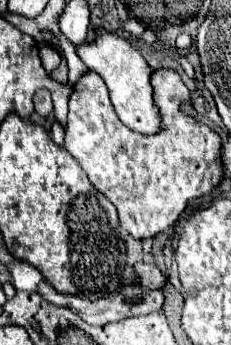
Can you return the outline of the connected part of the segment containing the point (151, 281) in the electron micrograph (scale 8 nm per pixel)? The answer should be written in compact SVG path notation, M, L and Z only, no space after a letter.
M138 262L134 266L134 272L140 276L140 286L150 288L150 290L162 290L166 286L166 282L168 282L168 276L154 264Z

